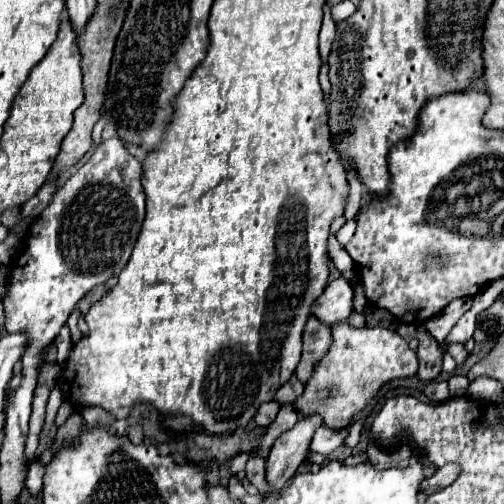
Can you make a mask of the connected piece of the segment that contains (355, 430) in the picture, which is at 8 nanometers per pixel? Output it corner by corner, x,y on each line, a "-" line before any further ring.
354,422
354,424
348,428
348,438
344,440
344,446
356,448
358,442
360,442
360,432
362,432
362,422

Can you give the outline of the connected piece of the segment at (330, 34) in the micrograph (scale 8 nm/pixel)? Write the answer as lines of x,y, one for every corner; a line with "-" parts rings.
326,4
326,6
324,6
324,24
322,24
319,33
319,53
324,62
328,62
328,56
330,56
330,48
332,48
335,34
336,24
334,24
332,18
330,18
330,6

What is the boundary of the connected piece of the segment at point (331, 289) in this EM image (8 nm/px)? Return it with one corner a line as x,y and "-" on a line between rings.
336,278
314,300
312,316
316,316
320,322
328,326
344,322
352,312
352,296
352,286
344,278

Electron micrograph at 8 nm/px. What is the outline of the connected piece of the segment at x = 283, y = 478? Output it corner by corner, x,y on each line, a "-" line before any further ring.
318,414
308,418
302,416
292,430
284,432
276,440
276,444
270,450
270,456
266,458
266,482
270,490
262,494
264,498
280,492
284,484
294,476
296,468
302,464
304,456
308,454
312,434
320,426
322,426
322,418

